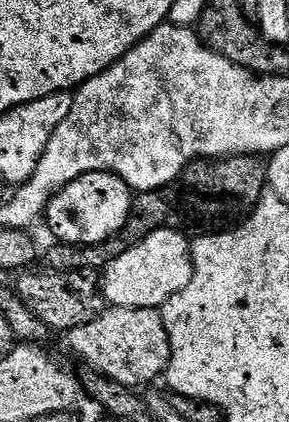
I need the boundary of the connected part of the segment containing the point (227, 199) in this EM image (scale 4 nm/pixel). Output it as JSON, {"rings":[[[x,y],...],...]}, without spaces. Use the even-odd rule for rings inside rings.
{"rings":[[[231,156],[223,160],[206,160],[189,165],[167,188],[156,192],[142,192],[134,199],[133,211],[123,230],[102,244],[78,246],[54,243],[49,260],[59,272],[103,270],[119,254],[127,254],[143,238],[155,234],[155,230],[170,228],[189,234],[216,234],[226,231],[246,219],[267,191],[266,165],[256,156]]]}

